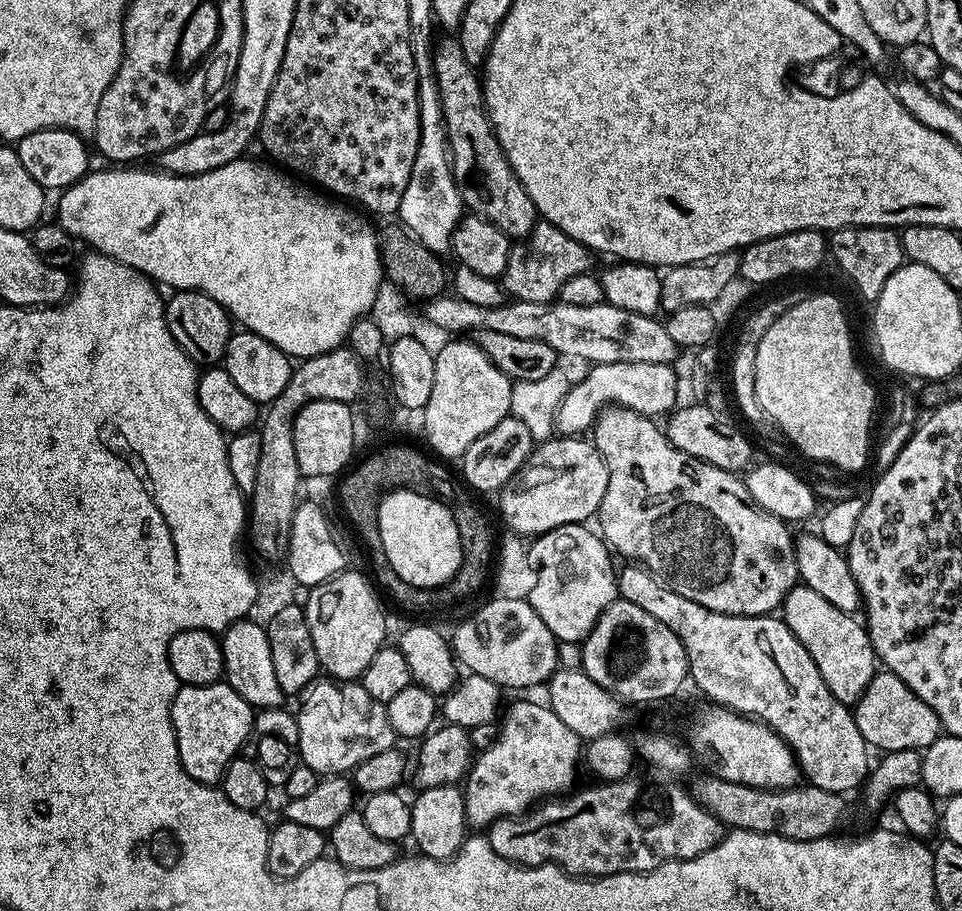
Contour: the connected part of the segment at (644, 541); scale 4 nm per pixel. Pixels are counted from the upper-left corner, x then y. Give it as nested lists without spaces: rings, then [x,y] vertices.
[[[609,406],[596,418],[596,423],[590,429],[590,439],[600,451],[600,457],[606,462],[608,485],[606,494],[600,503],[598,521],[600,520],[599,535],[609,549],[617,555],[622,554],[632,562],[643,565],[653,576],[660,577],[672,591],[682,594],[682,598],[690,598],[690,602],[698,602],[698,606],[706,606],[706,610],[714,610],[731,616],[767,616],[775,613],[783,605],[786,594],[798,583],[796,571],[796,545],[793,533],[788,533],[789,525],[783,520],[759,508],[748,498],[748,491],[743,479],[735,472],[727,472],[718,466],[710,466],[682,450],[678,450],[669,442],[665,429],[660,428],[651,416],[643,416],[629,408]]]

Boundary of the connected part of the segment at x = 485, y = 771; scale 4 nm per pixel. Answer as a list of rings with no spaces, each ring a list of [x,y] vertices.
[[[516,700],[507,708],[503,709],[495,742],[473,759],[462,784],[466,818],[472,830],[487,830],[503,816],[521,815],[549,798],[567,793],[576,780],[576,767],[582,764],[580,736],[547,703]]]

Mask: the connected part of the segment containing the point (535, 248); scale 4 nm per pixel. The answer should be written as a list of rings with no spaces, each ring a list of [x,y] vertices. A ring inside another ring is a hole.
[[[540,218],[529,236],[513,243],[510,262],[506,262],[502,277],[502,287],[512,300],[550,304],[559,297],[562,286],[566,286],[570,278],[578,278],[578,274],[593,271],[592,259],[592,249],[570,238],[570,234],[558,230],[558,226],[554,226],[550,221]]]

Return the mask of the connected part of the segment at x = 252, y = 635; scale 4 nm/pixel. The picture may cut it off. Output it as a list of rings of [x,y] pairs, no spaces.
[[[252,618],[236,621],[223,629],[220,649],[224,659],[223,679],[253,709],[276,708],[286,700],[286,694],[282,686],[278,686],[278,678],[274,674],[274,654],[270,654],[268,629],[263,623],[255,624]]]

